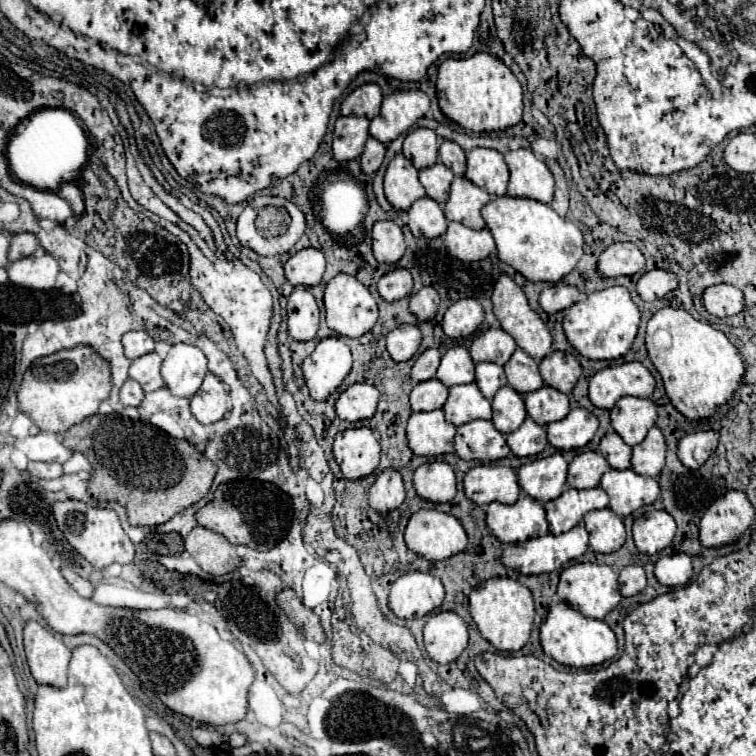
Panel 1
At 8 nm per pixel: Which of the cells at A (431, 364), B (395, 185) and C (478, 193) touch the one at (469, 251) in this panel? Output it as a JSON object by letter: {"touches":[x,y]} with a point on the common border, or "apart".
{"A":"apart","B":"apart","C":{"touches":[467,225]}}

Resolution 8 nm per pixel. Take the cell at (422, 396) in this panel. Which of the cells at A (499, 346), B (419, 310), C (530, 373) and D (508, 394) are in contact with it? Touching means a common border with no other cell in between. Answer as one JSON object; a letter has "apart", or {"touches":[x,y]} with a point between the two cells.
{"A":"apart","B":"apart","C":"apart","D":"apart"}

